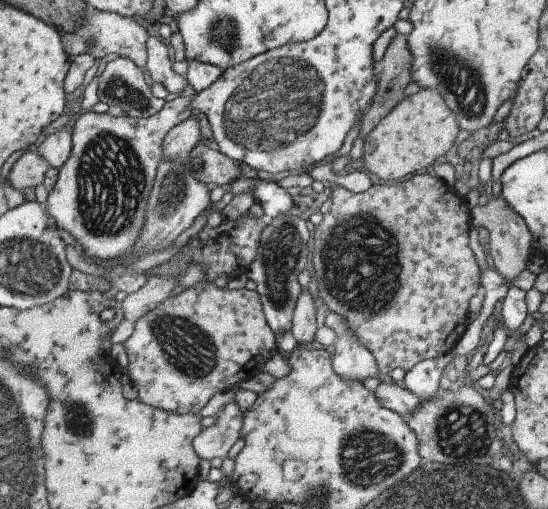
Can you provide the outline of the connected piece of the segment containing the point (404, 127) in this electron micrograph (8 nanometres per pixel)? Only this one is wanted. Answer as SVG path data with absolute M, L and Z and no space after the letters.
M424 88L417 93L404 97L367 133L362 156L364 167L372 175L380 177L382 181L388 181L388 179L398 181L406 175L412 175L418 173L420 169L426 169L428 165L434 164L438 157L449 155L449 152L454 150L454 141L456 141L460 129L457 117L452 113L440 93L430 88Z

